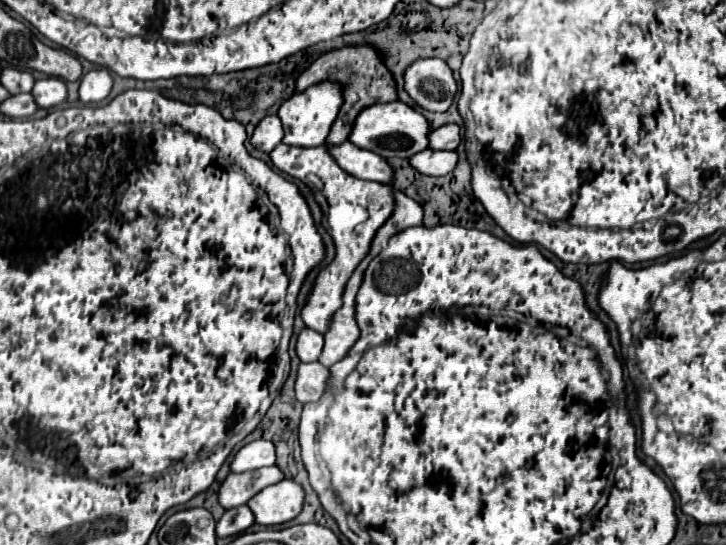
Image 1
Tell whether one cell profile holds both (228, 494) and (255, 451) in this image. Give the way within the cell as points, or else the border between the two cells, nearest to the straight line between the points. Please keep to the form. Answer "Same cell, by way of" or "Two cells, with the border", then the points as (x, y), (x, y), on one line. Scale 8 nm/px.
Two cells, with the border (232, 473), (249, 472), (258, 470), (258, 468), (265, 468), (275, 465)

